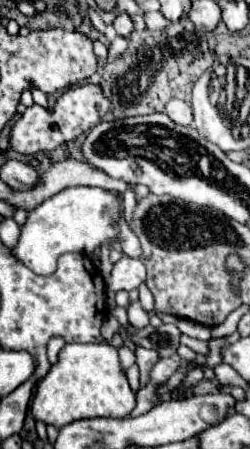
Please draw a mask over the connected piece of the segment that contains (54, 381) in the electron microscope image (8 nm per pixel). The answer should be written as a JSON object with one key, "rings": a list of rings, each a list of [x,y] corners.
{"rings":[[[105,341],[101,343],[71,343],[59,353],[59,363],[51,367],[47,377],[39,381],[31,413],[43,423],[63,427],[87,417],[129,417],[135,409],[135,393],[129,387],[127,375],[121,367],[117,349]]]}

